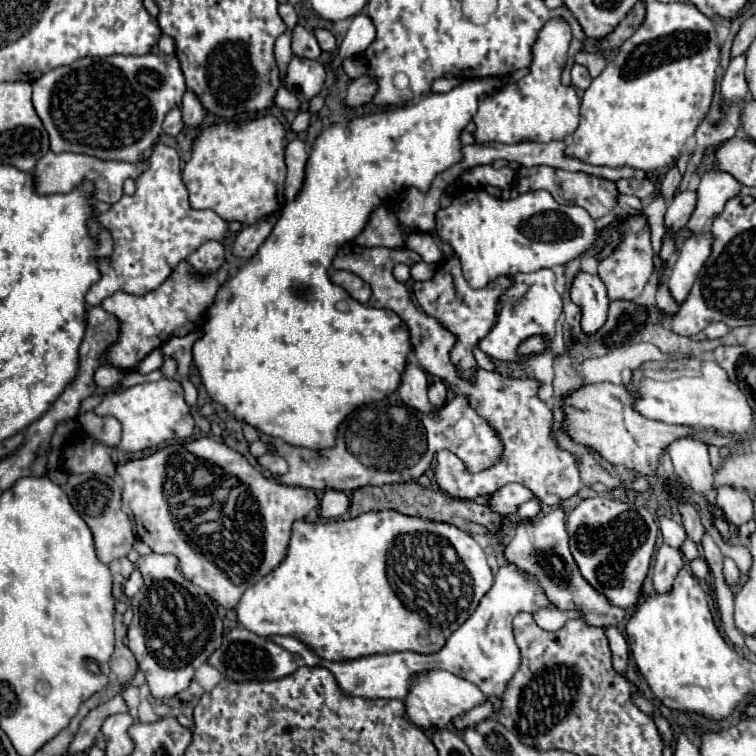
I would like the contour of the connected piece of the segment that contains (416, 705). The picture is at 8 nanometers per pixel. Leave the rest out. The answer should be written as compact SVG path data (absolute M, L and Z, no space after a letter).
M430 670L430 672L420 672L414 676L414 684L404 702L406 702L406 714L410 722L414 722L416 726L446 728L452 718L470 712L472 708L484 704L486 700L488 698L482 694L482 690L474 686L472 682L458 678L446 670Z

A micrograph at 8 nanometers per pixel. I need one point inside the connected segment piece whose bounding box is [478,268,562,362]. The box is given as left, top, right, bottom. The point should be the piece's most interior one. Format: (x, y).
(531, 307)

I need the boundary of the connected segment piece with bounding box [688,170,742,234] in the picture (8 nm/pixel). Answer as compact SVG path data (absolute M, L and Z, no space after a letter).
M722 170L704 172L696 190L696 208L690 216L688 230L692 232L708 232L714 218L724 210L726 202L740 194L742 184Z

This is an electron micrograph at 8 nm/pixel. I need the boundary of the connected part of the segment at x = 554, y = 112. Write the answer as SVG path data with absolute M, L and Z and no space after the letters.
M552 18L542 26L532 48L544 48L544 58L534 58L530 64L530 72L518 82L498 90L496 94L482 96L478 100L478 112L474 114L476 124L474 138L478 144L486 142L514 144L522 140L552 142L564 140L578 128L580 100L576 96L574 86L562 86L560 82L560 74L566 66L566 52L570 40L572 28L564 18Z

